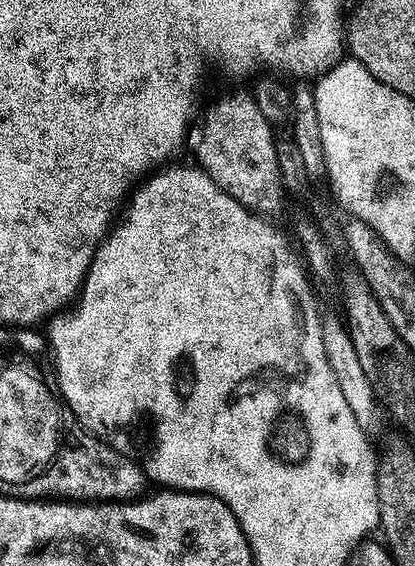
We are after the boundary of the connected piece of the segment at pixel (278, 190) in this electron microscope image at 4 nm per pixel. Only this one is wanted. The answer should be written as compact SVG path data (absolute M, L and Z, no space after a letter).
M231 95L223 99L207 115L199 144L195 147L198 166L213 180L219 190L229 193L245 209L260 217L275 217L283 207L285 192L275 148L273 125L257 109L254 98Z

